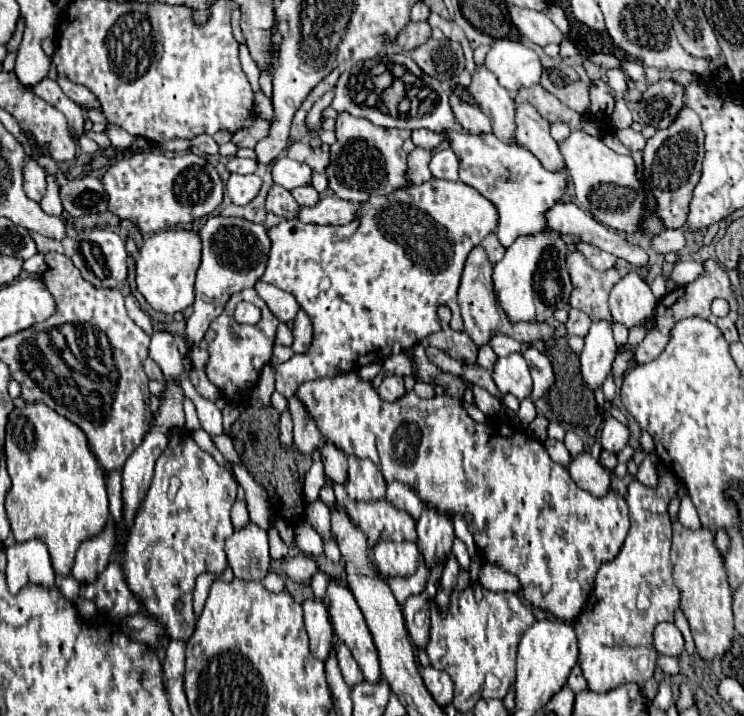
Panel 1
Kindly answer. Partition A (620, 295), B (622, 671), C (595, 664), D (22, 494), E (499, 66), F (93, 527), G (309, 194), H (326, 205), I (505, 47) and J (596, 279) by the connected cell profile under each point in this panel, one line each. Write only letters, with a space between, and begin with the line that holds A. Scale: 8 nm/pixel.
A
B C
D F
E I
G
H
J

